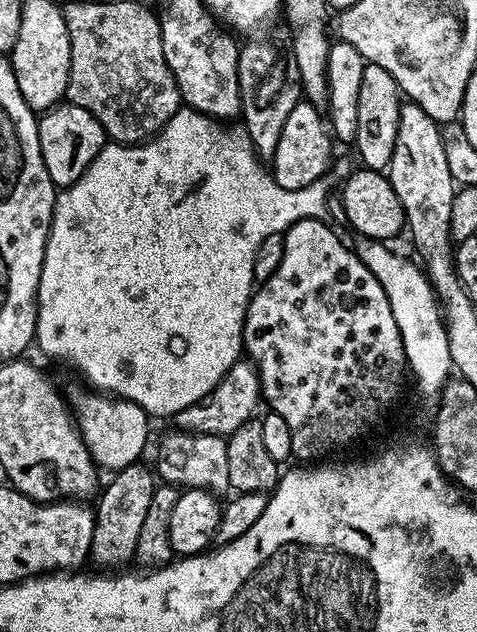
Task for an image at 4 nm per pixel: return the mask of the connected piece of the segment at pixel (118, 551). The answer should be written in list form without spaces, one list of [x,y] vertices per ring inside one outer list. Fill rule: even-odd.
[[[136,462],[125,466],[112,475],[111,481],[98,493],[97,506],[95,505],[95,526],[93,538],[90,542],[88,559],[99,570],[115,570],[120,566],[127,566],[131,559],[136,559],[136,552],[141,538],[141,526],[149,511],[149,504],[157,487],[157,476],[143,462]],[[118,564],[123,564],[119,565]],[[107,567],[107,568],[103,568]],[[116,567],[116,568],[115,568]]]

